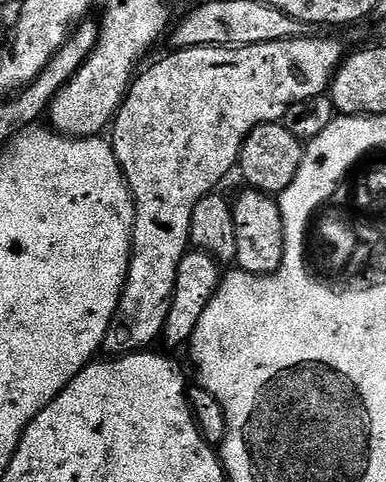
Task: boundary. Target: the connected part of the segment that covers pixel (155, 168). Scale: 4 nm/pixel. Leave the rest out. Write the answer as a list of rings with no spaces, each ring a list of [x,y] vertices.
[[[288,38],[254,46],[196,46],[173,50],[166,58],[134,77],[125,100],[111,123],[111,145],[125,183],[133,196],[133,255],[125,290],[107,328],[104,353],[109,356],[139,354],[161,337],[171,308],[179,260],[190,249],[191,212],[205,194],[214,193],[229,173],[234,173],[241,146],[257,126],[281,122],[291,104],[326,93],[347,50],[337,38]]]

